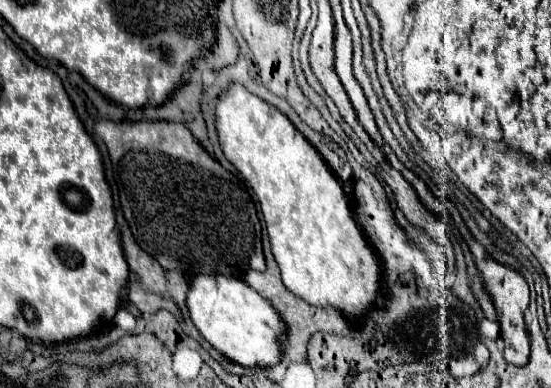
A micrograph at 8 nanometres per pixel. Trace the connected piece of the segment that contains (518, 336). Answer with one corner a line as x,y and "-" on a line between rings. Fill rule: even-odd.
464,229
464,240
468,244
474,261
481,275
483,275
483,283
487,293
493,297
495,309
499,313
499,325
501,325
501,339
503,339
503,355
509,363
513,365
525,365
529,359
529,335
525,329
525,309
529,307
529,285
525,281
525,277
517,271
511,269
509,265
497,263
493,257
489,256
483,246
478,241
467,241
467,229

